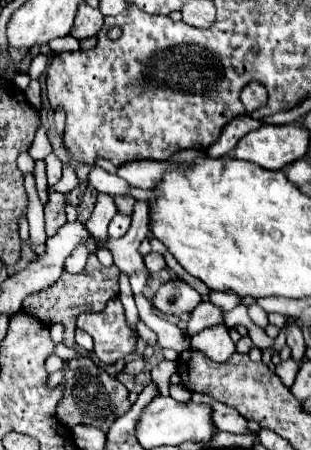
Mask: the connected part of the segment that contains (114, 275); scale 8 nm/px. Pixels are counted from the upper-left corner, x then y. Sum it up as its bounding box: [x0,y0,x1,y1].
[23,255,119,347]

